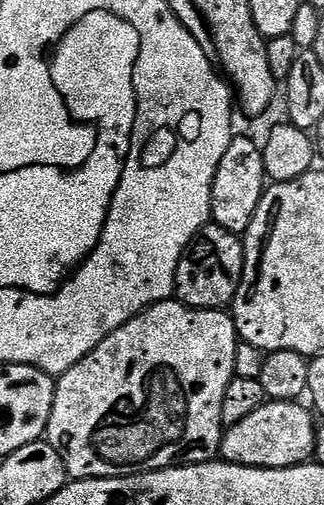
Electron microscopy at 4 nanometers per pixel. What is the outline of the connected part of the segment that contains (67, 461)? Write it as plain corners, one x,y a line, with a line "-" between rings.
180,300
156,302
141,314
135,315
127,324
115,328
79,364
75,364
66,374
56,379
57,391
55,404
51,408
51,420
47,431
47,441
53,445
63,458
68,477
73,480
82,478
126,478
132,474
146,474
152,470
165,470
178,464
196,464
214,461
221,453
223,427
223,396
227,393
227,384
235,377
235,356
237,355
237,325
233,323
232,313
220,310
197,310

